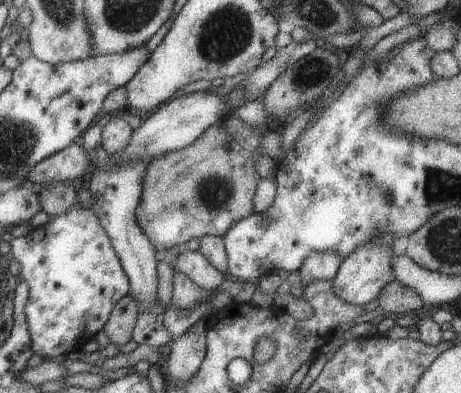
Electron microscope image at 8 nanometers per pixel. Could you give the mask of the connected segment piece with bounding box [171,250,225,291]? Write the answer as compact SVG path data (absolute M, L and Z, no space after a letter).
M187 250L183 254L179 254L177 258L173 258L171 267L207 291L217 289L225 279L224 274L219 273L211 266L198 251L190 252Z

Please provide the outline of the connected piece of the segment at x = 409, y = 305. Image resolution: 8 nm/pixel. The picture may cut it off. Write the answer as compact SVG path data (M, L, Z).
M394 279L379 292L376 297L378 307L388 316L401 316L402 312L415 312L424 304L421 298L407 286Z

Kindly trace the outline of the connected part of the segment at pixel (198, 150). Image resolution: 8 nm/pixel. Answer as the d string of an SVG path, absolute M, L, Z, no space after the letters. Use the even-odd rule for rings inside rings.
M227 116L186 148L161 154L146 164L134 218L143 234L151 238L159 258L163 258L163 250L192 238L208 234L222 238L234 223L254 214L252 201L258 180L253 176L253 162L261 155L259 133L257 128ZM217 216L219 230L212 226Z

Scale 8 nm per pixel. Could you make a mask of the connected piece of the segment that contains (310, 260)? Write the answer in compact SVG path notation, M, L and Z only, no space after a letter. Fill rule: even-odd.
M310 253L298 269L301 285L305 287L314 281L332 281L342 260L334 253Z

